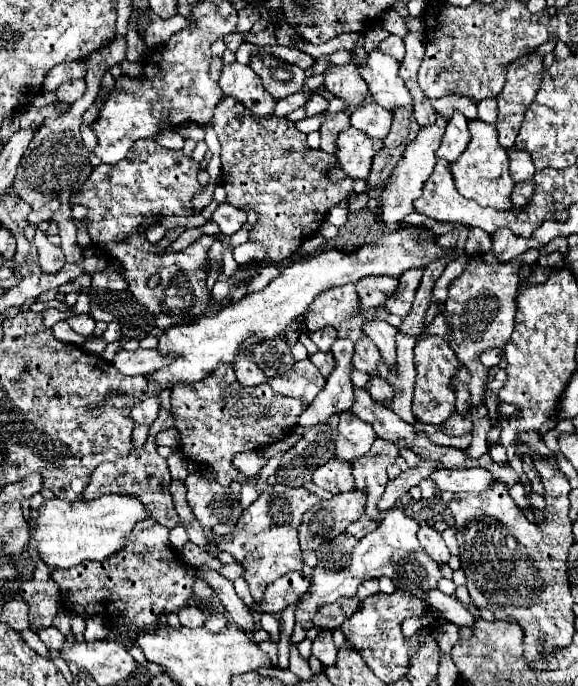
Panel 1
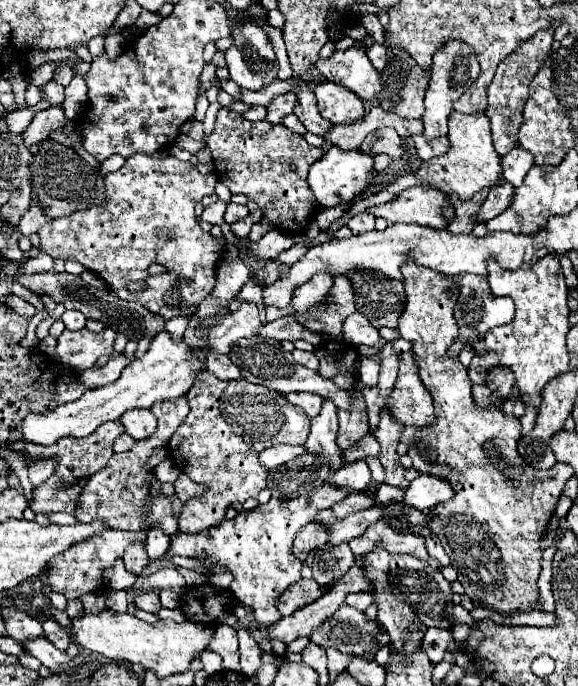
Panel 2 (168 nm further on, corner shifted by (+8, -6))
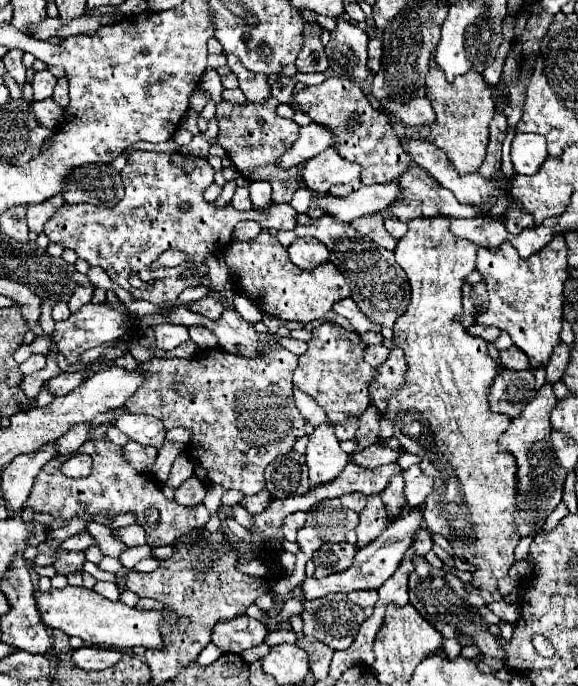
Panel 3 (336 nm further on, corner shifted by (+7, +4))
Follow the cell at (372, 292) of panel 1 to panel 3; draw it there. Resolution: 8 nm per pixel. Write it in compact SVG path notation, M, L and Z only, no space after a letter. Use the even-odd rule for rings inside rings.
M262 231L258 237L246 243L230 243L230 249L226 249L224 257L238 289L244 291L262 313L284 321L308 323L320 319L332 309L334 303L350 297L350 287L336 265L328 261L326 265L318 265L318 269L306 273L290 261L286 247L282 247L276 235L268 231Z

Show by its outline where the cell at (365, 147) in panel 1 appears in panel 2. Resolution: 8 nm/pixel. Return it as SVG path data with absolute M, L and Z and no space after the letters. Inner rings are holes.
M329 147L327 153L311 165L309 187L321 207L335 207L343 201L353 199L355 193L369 185L369 171L373 169L373 157L361 151L343 151L339 147Z

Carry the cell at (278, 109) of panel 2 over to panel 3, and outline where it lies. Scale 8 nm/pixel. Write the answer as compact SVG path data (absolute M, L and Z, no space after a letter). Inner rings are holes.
M226 55L226 57L228 57L228 65L230 65L232 73L238 77L240 89L248 101L264 103L266 99L270 99L272 89L268 83L268 75L254 75L238 61L238 57L234 57L234 55Z

